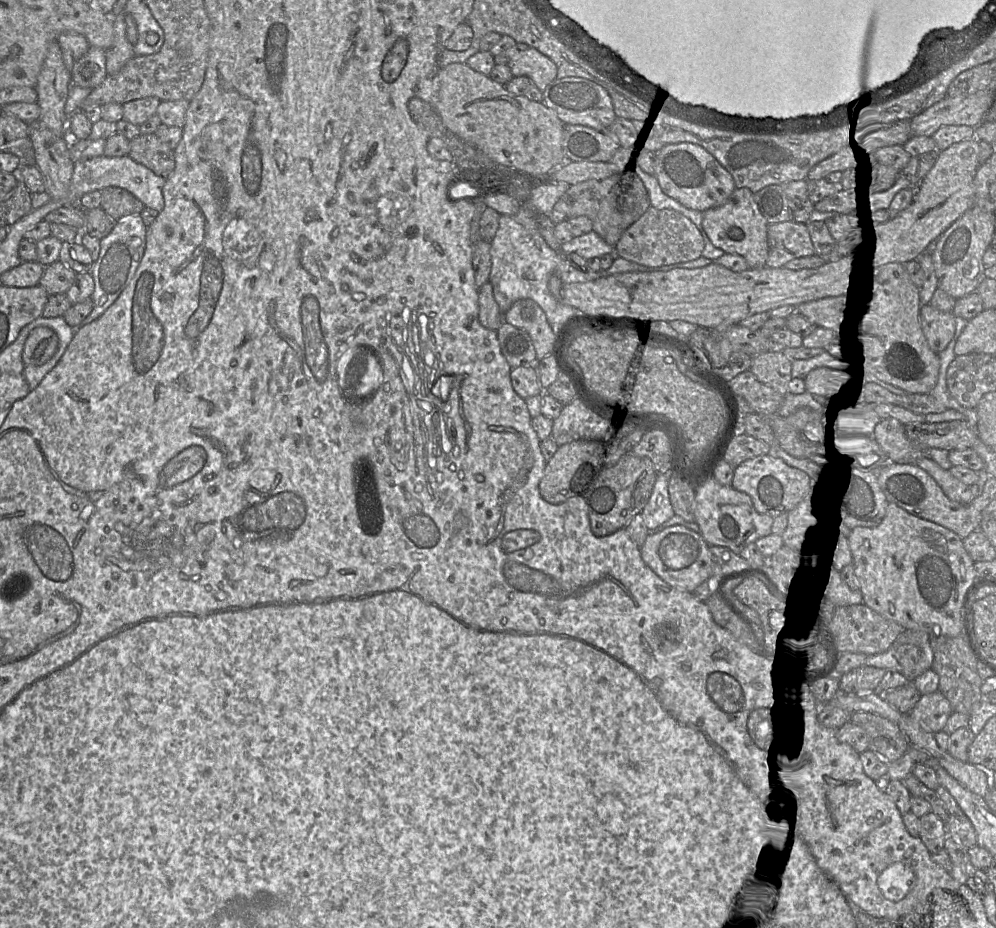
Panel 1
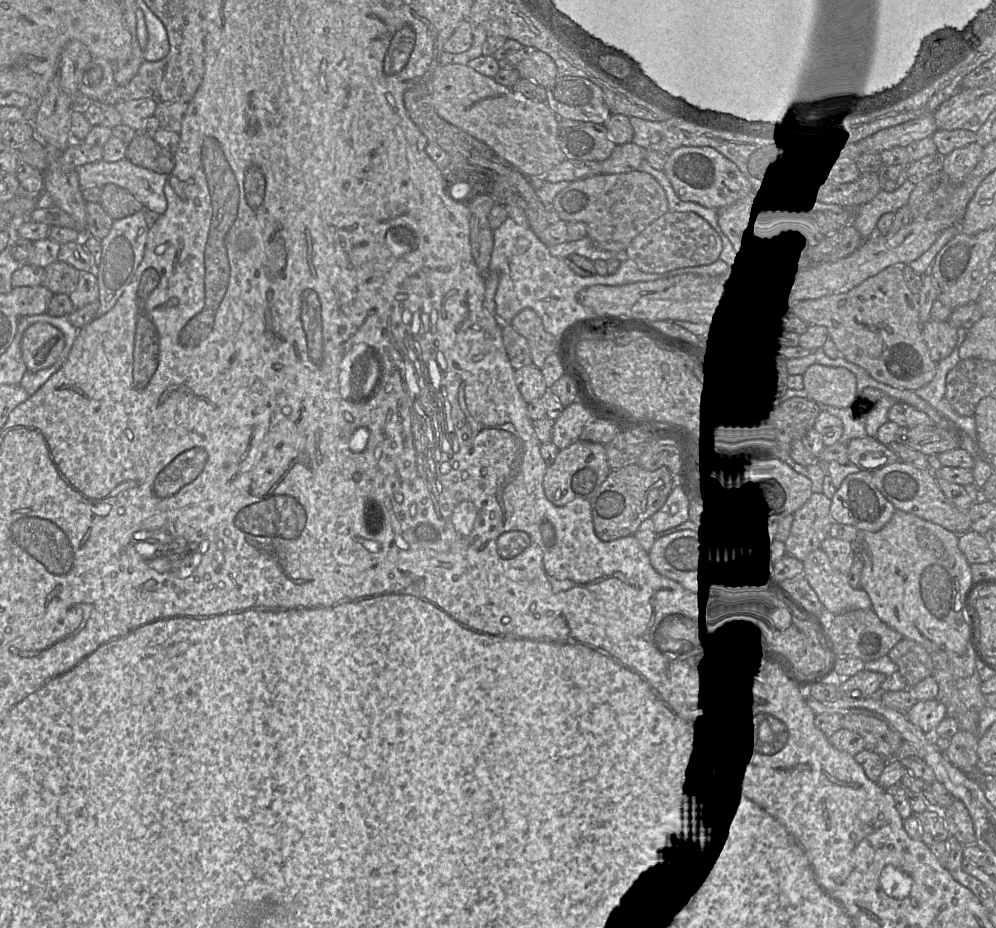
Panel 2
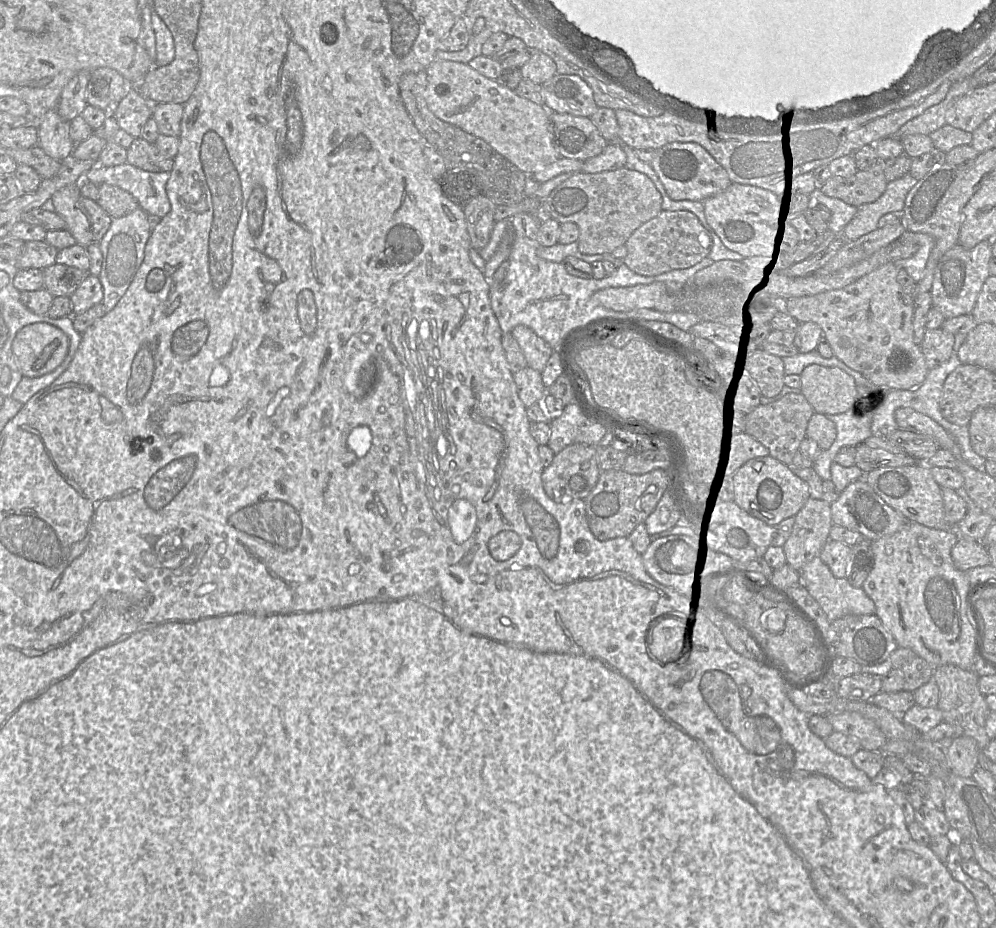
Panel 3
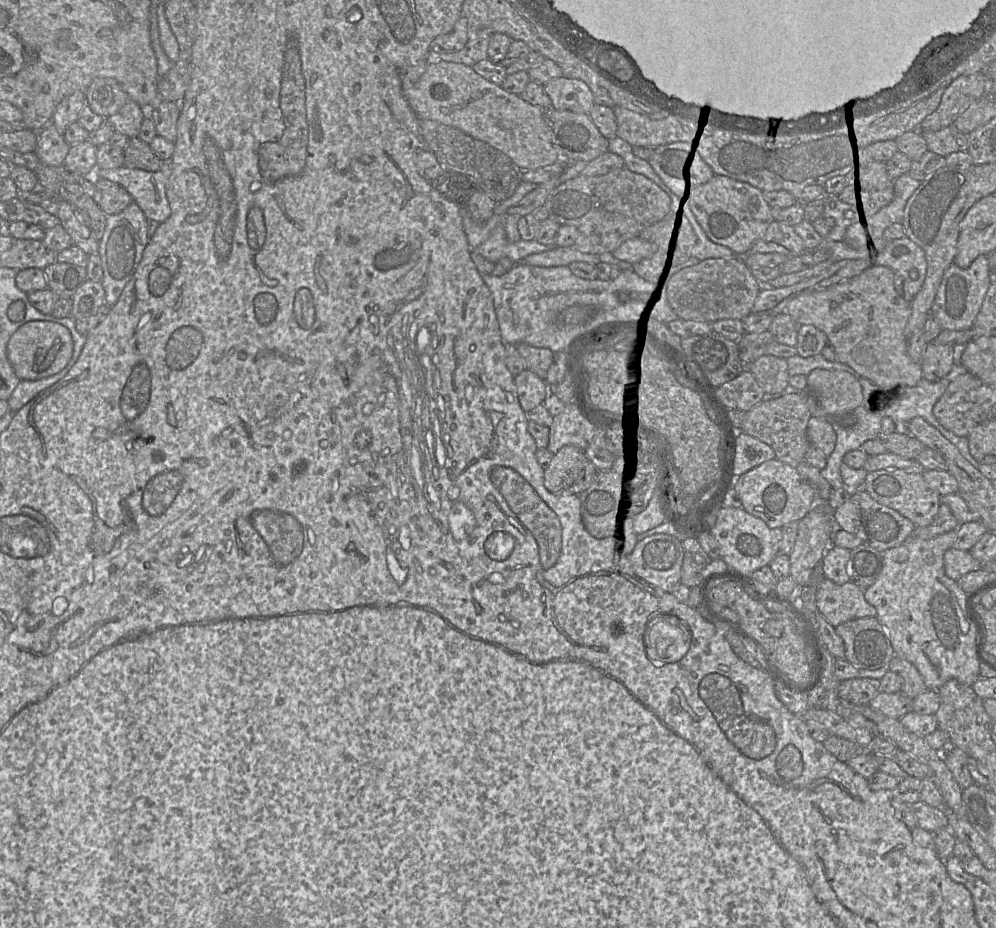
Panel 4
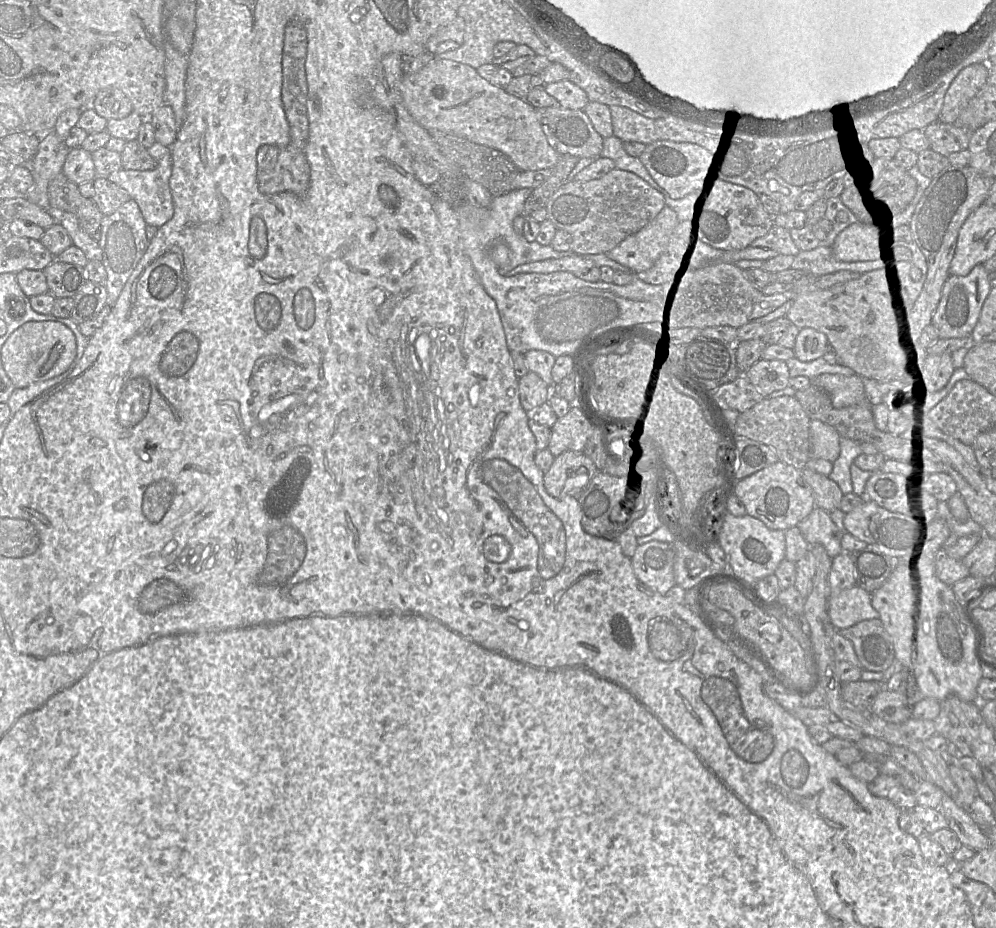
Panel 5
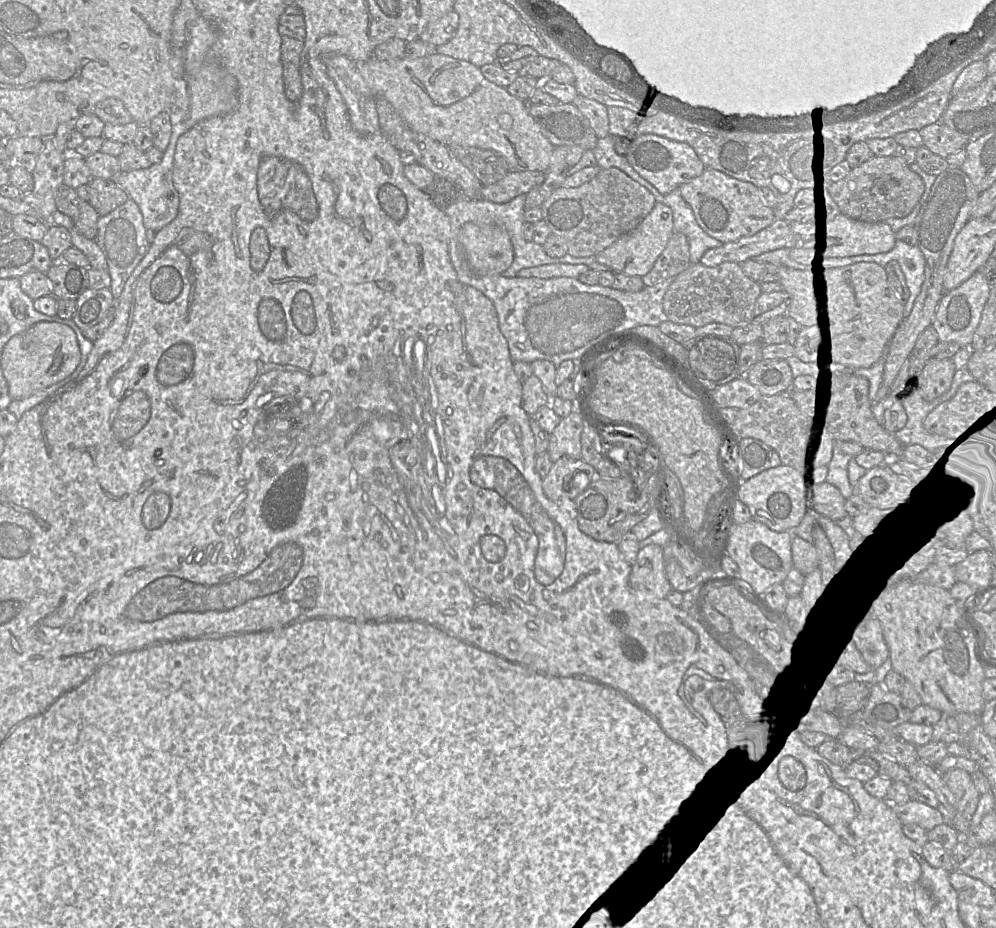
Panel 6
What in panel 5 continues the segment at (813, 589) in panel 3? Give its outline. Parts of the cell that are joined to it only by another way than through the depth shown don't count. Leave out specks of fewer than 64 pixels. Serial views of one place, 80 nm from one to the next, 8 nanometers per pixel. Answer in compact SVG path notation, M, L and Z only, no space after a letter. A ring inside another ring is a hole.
M857 586L848 589L843 589L839 593L831 593L830 588L830 596L828 599L828 615L832 625L837 631L851 627L864 620L879 618L878 612L871 605L871 593L868 593Z

